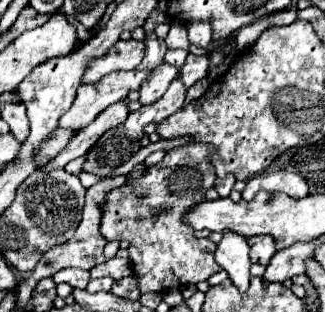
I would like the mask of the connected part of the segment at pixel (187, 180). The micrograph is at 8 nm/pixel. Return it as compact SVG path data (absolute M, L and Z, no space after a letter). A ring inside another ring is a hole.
M193 142L167 152L159 164L145 168L139 178L111 190L101 204L101 234L105 240L129 242L133 274L139 280L141 292L183 288L187 284L209 280L221 270L213 260L215 244L209 238L197 238L191 226L183 222L185 214L195 204L203 202L205 192L215 184L217 176L211 156L213 146L205 142ZM153 208L161 208L161 212L155 216Z

